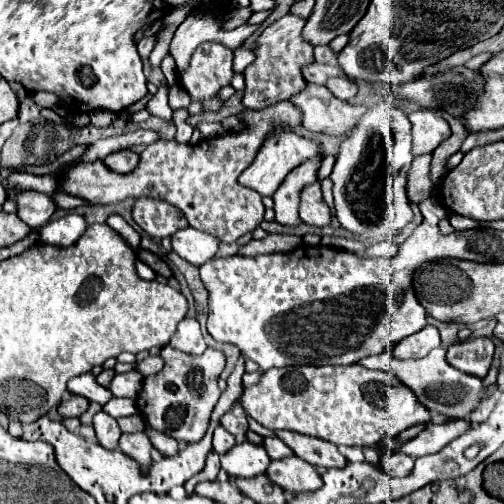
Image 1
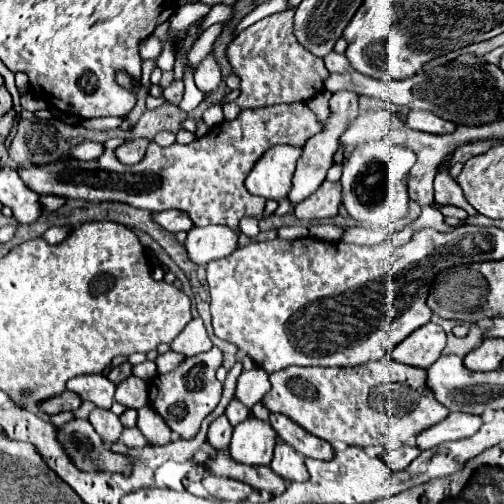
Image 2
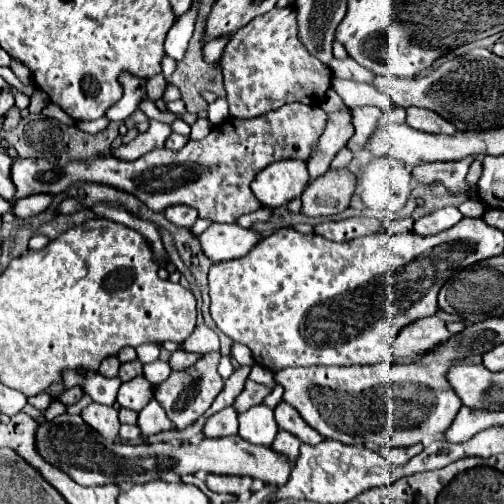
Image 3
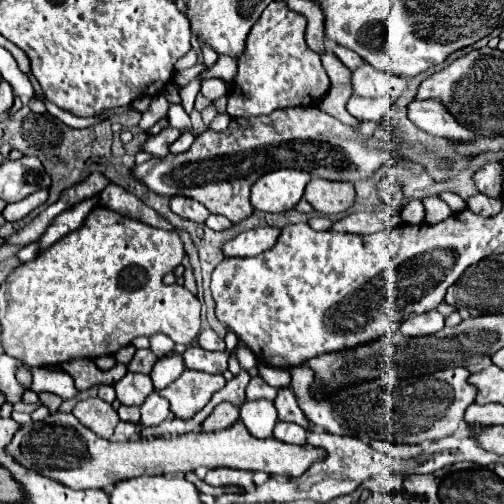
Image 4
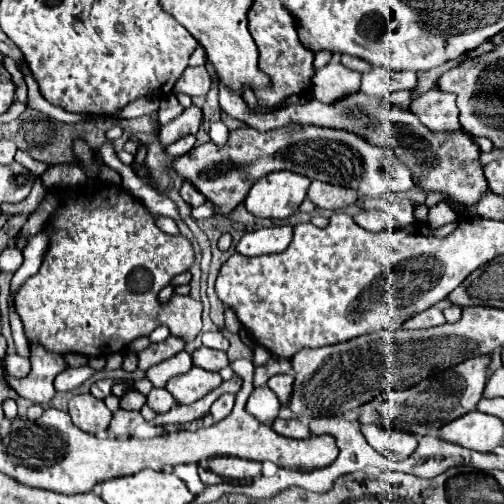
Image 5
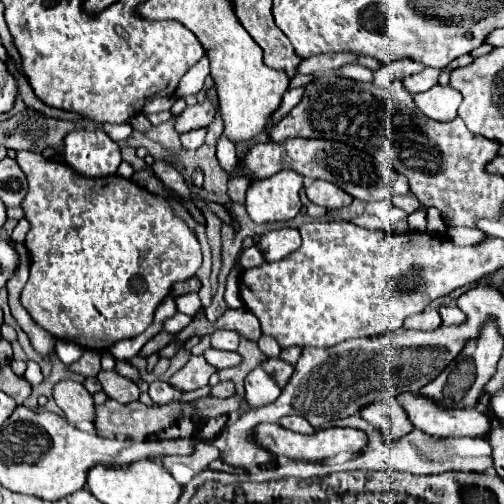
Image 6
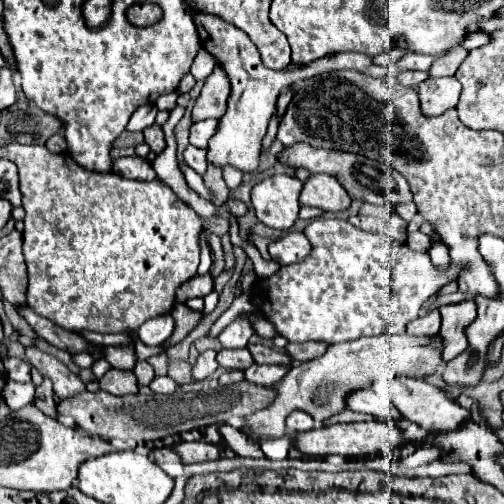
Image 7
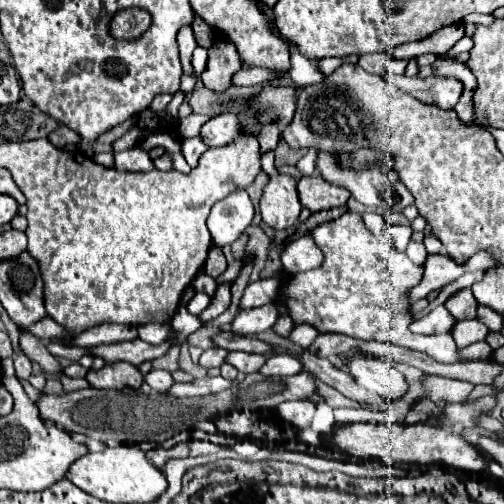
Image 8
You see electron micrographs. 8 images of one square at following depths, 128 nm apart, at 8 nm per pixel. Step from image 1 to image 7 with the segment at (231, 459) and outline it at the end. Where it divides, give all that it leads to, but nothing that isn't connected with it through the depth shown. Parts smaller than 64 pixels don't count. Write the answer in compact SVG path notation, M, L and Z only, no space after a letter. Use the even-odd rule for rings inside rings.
M252 364L250 368L246 368L244 370L244 380L248 380L250 384L256 384L256 386L264 386L264 388L268 388L268 386L272 386L272 384L276 384L282 376L284 376L284 372L288 372L288 368L284 368L284 366L278 366L278 364L274 364L274 366L260 366L260 364Z

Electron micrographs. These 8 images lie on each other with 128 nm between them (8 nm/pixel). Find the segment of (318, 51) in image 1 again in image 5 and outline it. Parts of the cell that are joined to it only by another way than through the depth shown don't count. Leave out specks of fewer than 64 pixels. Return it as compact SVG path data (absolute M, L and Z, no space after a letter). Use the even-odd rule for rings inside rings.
M372 68L362 74L362 92L366 96L390 96L396 90L412 90L416 86L414 72L394 72L384 68Z

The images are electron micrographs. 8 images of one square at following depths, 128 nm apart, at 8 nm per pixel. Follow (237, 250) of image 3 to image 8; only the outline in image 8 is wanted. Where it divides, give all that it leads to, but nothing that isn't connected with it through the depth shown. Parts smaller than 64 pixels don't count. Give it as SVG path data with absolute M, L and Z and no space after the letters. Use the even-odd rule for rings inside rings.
M300 236L292 242L288 242L280 254L282 266L288 274L292 272L304 272L320 266L324 262L324 256L320 248L314 244L312 236Z

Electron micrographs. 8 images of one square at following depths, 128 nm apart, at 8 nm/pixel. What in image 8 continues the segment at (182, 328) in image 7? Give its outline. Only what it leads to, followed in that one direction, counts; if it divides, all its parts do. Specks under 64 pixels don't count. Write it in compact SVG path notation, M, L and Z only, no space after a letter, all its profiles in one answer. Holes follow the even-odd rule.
M222 284L222 286L218 286L216 296L212 298L210 306L208 306L206 310L202 310L202 312L198 314L198 318L200 318L202 322L210 322L210 320L214 320L216 316L220 316L220 314L228 308L228 304L230 304L230 284Z

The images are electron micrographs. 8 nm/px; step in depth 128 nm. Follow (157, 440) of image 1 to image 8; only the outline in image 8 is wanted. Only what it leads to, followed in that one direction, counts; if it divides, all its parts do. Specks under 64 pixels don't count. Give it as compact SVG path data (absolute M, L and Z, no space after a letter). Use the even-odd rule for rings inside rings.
M152 370L152 372L148 372L148 374L144 376L144 380L150 384L152 390L156 390L156 392L160 392L160 394L168 392L170 386L174 384L172 374L166 372L166 370Z

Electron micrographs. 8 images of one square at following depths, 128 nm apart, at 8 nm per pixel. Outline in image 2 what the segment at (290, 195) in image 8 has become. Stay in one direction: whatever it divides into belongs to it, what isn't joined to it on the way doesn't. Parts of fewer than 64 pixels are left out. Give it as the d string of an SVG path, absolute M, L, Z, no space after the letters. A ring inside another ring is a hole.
M278 144L268 148L246 178L248 192L266 200L286 198L292 184L292 172L300 156L302 148L290 144Z

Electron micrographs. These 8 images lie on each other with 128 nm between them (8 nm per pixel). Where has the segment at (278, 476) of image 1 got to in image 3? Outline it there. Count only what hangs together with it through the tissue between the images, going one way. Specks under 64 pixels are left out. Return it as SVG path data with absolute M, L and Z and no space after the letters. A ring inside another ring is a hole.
M278 432L276 440L272 442L272 450L276 454L282 454L286 458L290 458L290 462L296 462L298 458L298 448L300 448L300 440L296 440L296 436L292 436L290 432Z

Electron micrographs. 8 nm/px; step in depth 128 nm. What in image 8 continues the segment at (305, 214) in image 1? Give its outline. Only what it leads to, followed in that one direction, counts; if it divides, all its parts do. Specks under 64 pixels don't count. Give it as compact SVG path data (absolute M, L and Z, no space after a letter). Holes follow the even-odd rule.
M304 176L298 180L298 194L304 208L310 212L330 210L346 206L346 200L350 198L350 192L342 186L328 184L320 176Z

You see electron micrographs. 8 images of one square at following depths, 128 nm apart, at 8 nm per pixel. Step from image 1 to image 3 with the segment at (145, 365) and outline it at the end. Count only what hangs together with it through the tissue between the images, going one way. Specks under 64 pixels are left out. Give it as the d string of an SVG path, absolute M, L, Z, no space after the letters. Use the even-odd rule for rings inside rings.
M176 350L172 352L168 364L172 370L184 370L184 368L190 368L194 364L194 360L200 358L200 354L192 354L192 352L184 352L184 350Z

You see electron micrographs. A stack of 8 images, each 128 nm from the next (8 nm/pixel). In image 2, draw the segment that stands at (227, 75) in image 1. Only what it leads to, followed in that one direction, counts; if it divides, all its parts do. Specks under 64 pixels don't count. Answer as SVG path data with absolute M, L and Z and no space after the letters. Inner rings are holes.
M210 52L198 66L196 66L196 86L202 92L212 92L220 86L222 82L222 70L220 64L216 62L214 54Z

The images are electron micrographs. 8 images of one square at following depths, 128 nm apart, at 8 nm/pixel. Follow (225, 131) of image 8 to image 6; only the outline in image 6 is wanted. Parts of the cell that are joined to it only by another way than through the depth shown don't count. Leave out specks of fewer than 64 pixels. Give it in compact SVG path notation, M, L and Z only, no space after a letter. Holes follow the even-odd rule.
M200 128L196 132L186 132L180 136L180 142L182 142L182 148L184 150L196 150L204 144L204 136L206 136L206 130Z

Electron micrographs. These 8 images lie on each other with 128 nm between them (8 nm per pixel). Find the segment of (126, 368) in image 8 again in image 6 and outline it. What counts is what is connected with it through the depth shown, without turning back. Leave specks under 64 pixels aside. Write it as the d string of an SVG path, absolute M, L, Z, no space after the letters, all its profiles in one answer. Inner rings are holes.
M100 370L98 380L100 380L100 384L102 384L104 392L106 392L112 400L116 400L116 402L120 402L120 404L136 402L136 400L138 400L138 396L140 396L138 386L136 386L132 380L128 380L128 378L124 378L124 376L120 376L120 374L118 374L118 372L114 372L114 370L110 370L110 372Z

